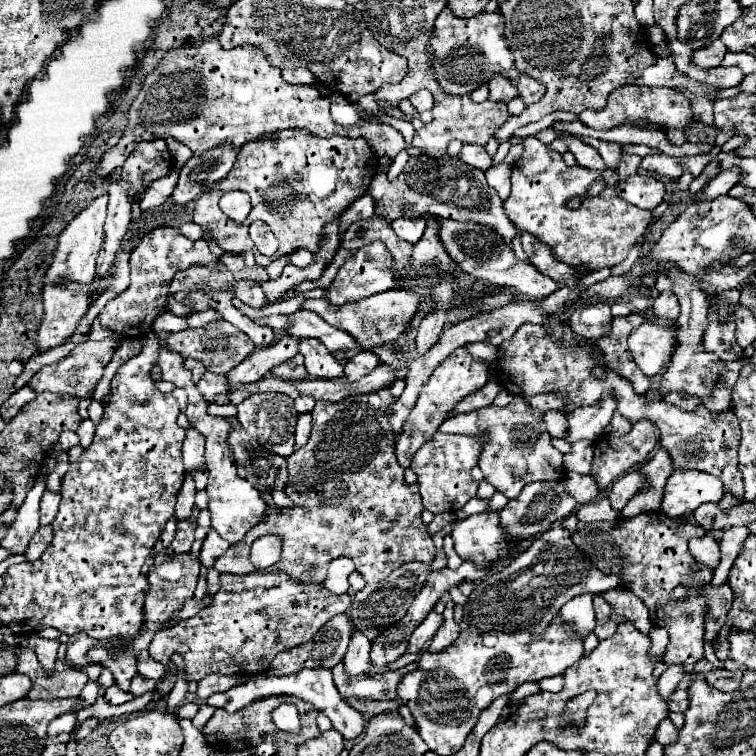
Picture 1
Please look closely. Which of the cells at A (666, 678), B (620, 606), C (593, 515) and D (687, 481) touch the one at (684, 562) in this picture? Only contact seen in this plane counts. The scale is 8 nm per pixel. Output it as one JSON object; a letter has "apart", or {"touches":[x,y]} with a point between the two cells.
{"A":{"touches":[670,666]},"B":{"touches":[640,599]},"C":{"touches":[593,521]},"D":{"touches":[667,515]}}

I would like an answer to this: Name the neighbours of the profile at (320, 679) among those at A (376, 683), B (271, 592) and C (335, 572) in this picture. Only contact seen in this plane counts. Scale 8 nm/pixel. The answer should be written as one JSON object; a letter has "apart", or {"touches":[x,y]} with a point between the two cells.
{"A":{"touches":[335,685]},"B":{"touches":[259,673]},"C":"apart"}

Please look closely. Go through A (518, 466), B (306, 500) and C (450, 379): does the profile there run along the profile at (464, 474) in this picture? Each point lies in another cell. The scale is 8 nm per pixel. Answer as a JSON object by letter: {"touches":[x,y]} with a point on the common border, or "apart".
{"A":{"touches":[470,434]},"B":{"touches":[420,495]},"C":{"touches":[420,448]}}

